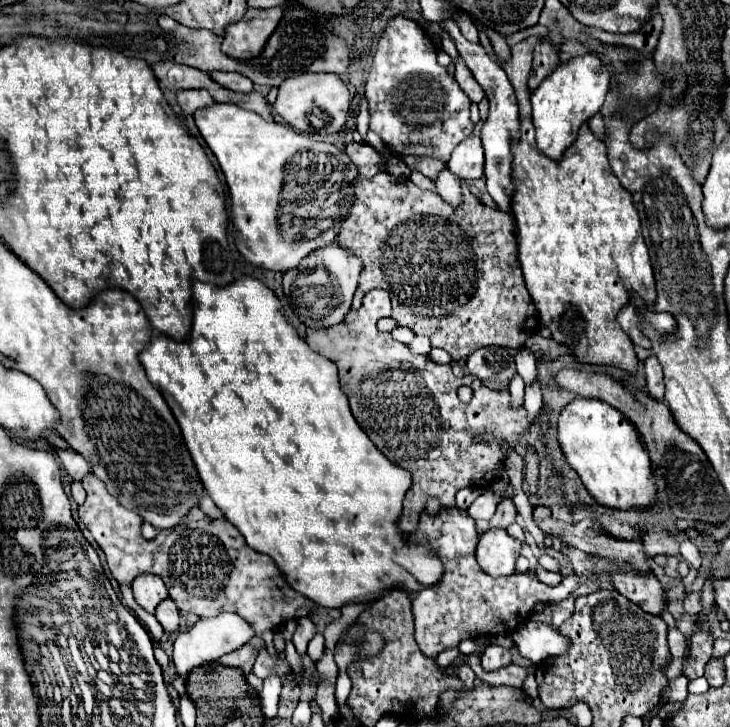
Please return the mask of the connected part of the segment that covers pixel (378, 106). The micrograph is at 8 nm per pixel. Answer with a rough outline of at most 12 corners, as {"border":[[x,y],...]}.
{"border":[[397,16],[365,94],[395,154],[447,162],[469,98],[423,28]]}

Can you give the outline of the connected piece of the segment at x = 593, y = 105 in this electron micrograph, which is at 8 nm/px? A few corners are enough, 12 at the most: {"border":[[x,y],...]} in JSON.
{"border":[[595,54],[559,62],[531,94],[553,160],[599,112],[611,80]]}

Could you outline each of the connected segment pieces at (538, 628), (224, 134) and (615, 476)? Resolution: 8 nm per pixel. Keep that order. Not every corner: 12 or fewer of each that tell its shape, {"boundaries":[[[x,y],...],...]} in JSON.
{"boundaries":[[[527,620],[511,634],[521,656],[541,662],[569,650],[551,624]],[[233,104],[195,124],[225,174],[247,262],[297,268],[335,242],[277,230],[285,164],[311,148],[289,126]],[[603,400],[561,410],[557,440],[595,502],[651,506],[633,424]]]}

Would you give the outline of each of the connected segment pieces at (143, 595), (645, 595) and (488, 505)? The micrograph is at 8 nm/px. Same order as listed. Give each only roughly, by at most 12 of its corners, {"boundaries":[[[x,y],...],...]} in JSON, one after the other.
{"boundaries":[[[155,574],[133,580],[135,602],[149,614],[169,596]],[[627,566],[613,576],[615,590],[649,614],[667,608],[655,576]],[[509,486],[505,494],[485,492],[469,508],[471,518],[489,520],[503,498],[513,496]]]}

